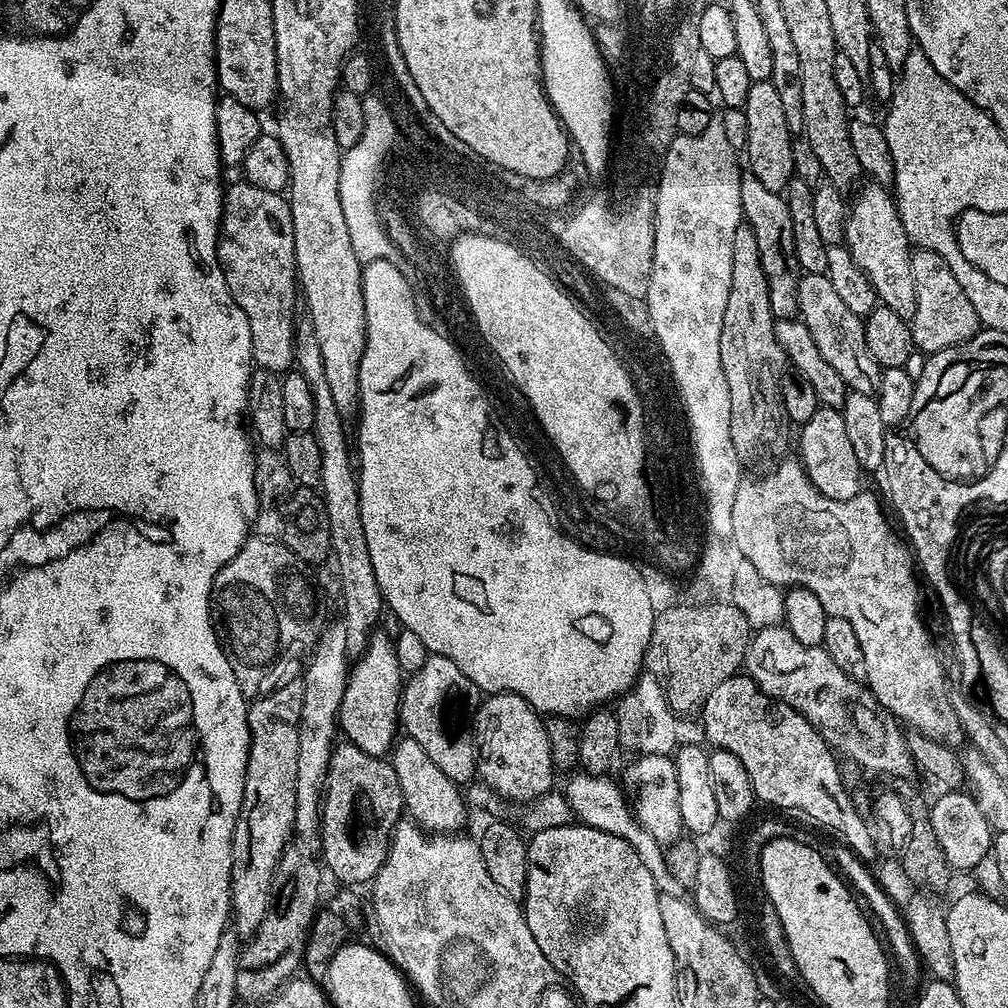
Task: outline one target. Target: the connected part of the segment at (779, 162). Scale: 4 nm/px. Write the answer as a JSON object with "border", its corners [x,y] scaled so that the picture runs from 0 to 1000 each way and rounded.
{"border":[[[752,79],[744,85],[744,93],[740,93],[738,102],[740,122],[744,125],[742,134],[741,170],[760,188],[768,188],[777,191],[787,177],[788,157],[785,156],[785,147],[788,136],[780,129],[780,117],[776,113],[776,100],[772,98],[772,92],[768,89],[765,79]]]}

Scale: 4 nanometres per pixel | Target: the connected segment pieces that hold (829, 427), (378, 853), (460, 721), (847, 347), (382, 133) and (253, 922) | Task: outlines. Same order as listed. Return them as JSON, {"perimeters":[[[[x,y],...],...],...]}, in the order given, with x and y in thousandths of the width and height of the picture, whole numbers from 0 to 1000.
{"perimeters":[[[[816,403],[811,405],[801,419],[793,422],[792,429],[794,429],[792,455],[797,460],[806,481],[815,490],[819,490],[819,494],[838,496],[850,492],[855,487],[853,480],[855,465],[851,453],[847,450],[847,442],[839,431],[839,419],[835,419],[833,406]]],[[[344,736],[329,746],[318,797],[318,854],[343,879],[364,878],[381,858],[389,827],[401,808],[395,768],[382,751],[363,748]]],[[[428,649],[419,657],[417,665],[402,674],[401,686],[397,688],[395,714],[400,725],[423,744],[442,772],[457,780],[467,779],[474,770],[468,712],[477,693],[476,684],[468,680],[466,673],[462,673],[446,653]]],[[[798,272],[794,275],[792,292],[792,313],[797,317],[800,327],[804,327],[804,335],[812,343],[812,348],[835,375],[835,379],[846,389],[854,389],[860,393],[866,392],[873,382],[874,364],[867,359],[867,354],[859,344],[857,318],[847,312],[831,296],[827,283],[819,272]]],[[[366,93],[359,97],[360,129],[359,136],[351,145],[342,148],[338,154],[336,165],[336,195],[343,224],[346,225],[347,242],[357,261],[384,257],[389,251],[388,233],[378,224],[372,213],[371,194],[373,190],[374,160],[385,147],[389,137],[389,129],[394,118],[386,111],[385,102],[381,97]]],[[[295,673],[285,675],[268,688],[255,690],[246,700],[246,723],[248,724],[248,744],[244,756],[244,772],[242,773],[242,791],[238,807],[230,828],[230,908],[232,924],[235,930],[249,931],[260,919],[260,911],[270,898],[272,878],[274,876],[274,860],[283,841],[291,832],[294,816],[294,781],[296,780],[296,724],[300,712],[300,692],[302,691],[302,676]]]]}

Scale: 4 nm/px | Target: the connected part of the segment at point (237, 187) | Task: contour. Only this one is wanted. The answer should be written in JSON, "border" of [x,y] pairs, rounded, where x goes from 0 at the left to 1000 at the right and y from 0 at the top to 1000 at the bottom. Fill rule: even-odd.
{"border":[[[241,181],[239,183],[228,183],[223,186],[222,188],[222,214],[218,218],[218,238],[214,241],[214,251],[218,257],[218,263],[222,269],[222,275],[224,276],[224,284],[228,284],[228,292],[232,296],[232,300],[236,300],[236,304],[240,304],[240,308],[244,312],[244,319],[248,319],[248,335],[250,336],[250,355],[254,365],[263,365],[266,369],[272,369],[275,371],[282,371],[291,364],[294,355],[294,338],[292,336],[292,316],[290,317],[290,286],[292,290],[292,283],[295,281],[296,275],[294,273],[294,253],[292,252],[292,220],[290,219],[290,209],[286,203],[285,197],[277,190],[269,190],[268,188],[260,188],[256,185]]]}

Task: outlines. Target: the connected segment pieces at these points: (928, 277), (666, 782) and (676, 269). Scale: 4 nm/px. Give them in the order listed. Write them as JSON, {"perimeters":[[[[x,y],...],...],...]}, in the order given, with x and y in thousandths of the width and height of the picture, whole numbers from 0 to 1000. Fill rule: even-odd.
{"perimeters":[[[[909,246],[902,260],[910,297],[907,313],[903,318],[906,342],[912,348],[914,345],[917,351],[924,351],[957,341],[966,335],[974,325],[972,316],[970,312],[966,312],[966,304],[962,304],[962,296],[958,296],[954,284],[950,284],[950,276],[946,276],[942,264],[938,264],[938,260],[931,256],[927,248],[918,246]]],[[[645,748],[631,750],[613,770],[620,790],[625,792],[625,801],[631,808],[631,813],[656,839],[666,839],[676,832],[679,825],[677,807],[673,801],[673,766],[669,764],[667,750]]],[[[707,117],[700,129],[688,135],[672,133],[660,149],[655,167],[655,184],[650,184],[652,223],[649,233],[649,252],[653,276],[647,285],[646,318],[651,321],[659,338],[664,367],[670,386],[681,399],[686,410],[686,426],[682,432],[689,438],[693,462],[698,468],[698,482],[702,485],[706,522],[715,534],[726,531],[728,522],[728,490],[736,479],[736,461],[724,435],[724,387],[720,387],[720,371],[716,371],[716,355],[712,339],[716,335],[716,312],[720,312],[720,296],[724,296],[724,264],[728,264],[728,228],[736,224],[736,196],[734,177],[736,167],[730,164],[732,152],[716,133],[716,121]]]]}

